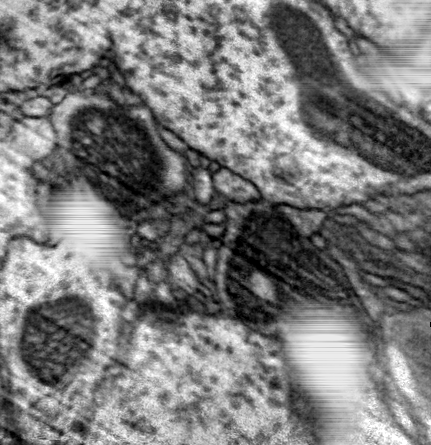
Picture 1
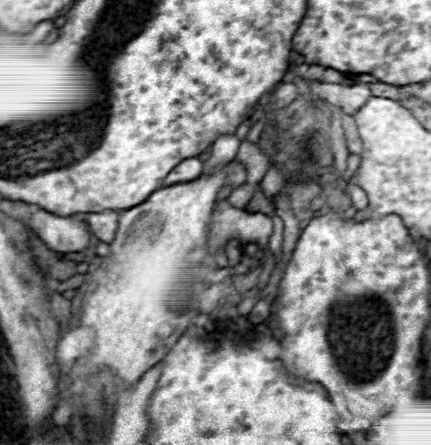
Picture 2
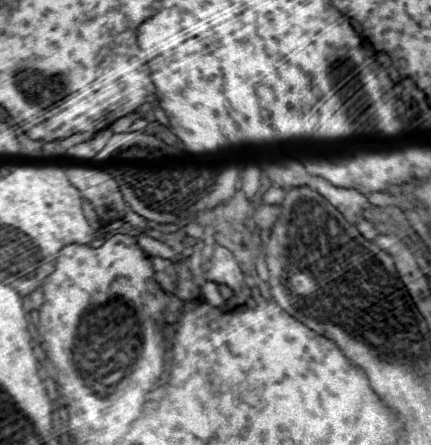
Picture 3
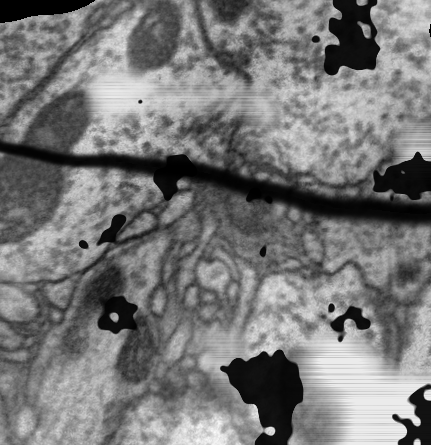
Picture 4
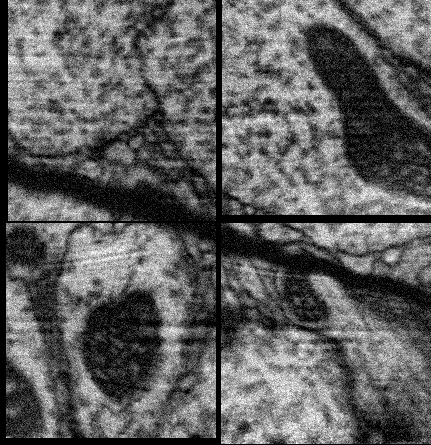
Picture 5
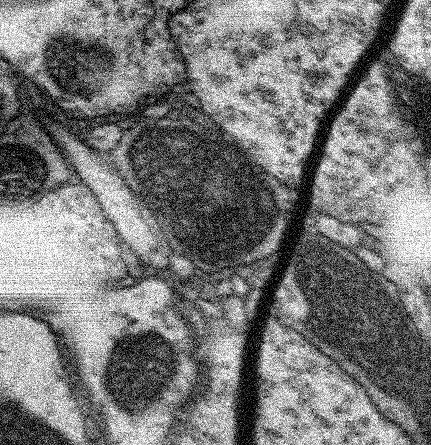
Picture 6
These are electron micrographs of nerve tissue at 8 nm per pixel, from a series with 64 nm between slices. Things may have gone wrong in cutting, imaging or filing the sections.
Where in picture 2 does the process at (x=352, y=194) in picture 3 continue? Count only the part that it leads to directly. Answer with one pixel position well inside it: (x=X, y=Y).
(x=103, y=224)

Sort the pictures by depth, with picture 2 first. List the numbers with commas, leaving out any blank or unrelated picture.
2, 4, 5, 1, 3, 6

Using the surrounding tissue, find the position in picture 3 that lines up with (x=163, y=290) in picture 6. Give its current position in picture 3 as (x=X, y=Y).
(x=125, y=251)

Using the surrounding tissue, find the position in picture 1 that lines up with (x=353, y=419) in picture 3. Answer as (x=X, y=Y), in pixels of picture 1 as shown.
(x=299, y=412)

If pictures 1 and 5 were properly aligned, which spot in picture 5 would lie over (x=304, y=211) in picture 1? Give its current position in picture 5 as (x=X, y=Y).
(x=353, y=251)

